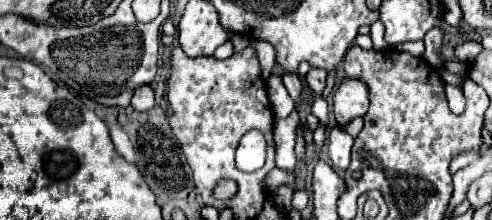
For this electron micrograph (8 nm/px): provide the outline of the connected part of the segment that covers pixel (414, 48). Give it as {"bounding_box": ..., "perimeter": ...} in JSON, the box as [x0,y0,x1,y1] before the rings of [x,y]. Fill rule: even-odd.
{"bounding_box":[395,41,425,57],"perimeter":[[[409,41],[409,43],[401,43],[395,47],[397,51],[405,51],[405,53],[411,53],[413,57],[423,57],[425,53],[425,45],[423,41]]]}

